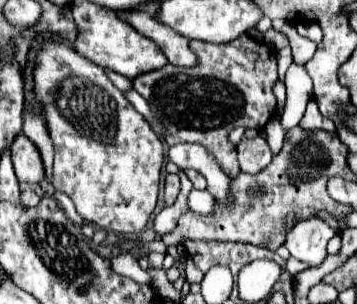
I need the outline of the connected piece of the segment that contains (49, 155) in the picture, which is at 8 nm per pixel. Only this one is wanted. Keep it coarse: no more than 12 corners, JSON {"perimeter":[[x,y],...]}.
{"perimeter":[[39,110],[23,112],[23,134],[37,146],[45,176],[53,176],[53,144]]}

